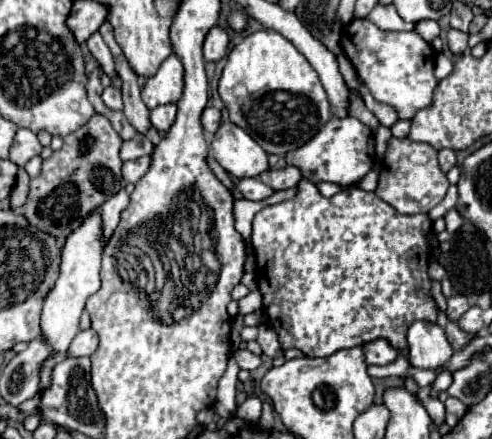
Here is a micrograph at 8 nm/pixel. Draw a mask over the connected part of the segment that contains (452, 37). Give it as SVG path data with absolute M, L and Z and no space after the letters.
M451 29L449 35L447 35L447 41L449 41L449 49L451 49L451 53L453 53L455 57L463 55L463 51L467 49L467 35L461 33L461 31Z

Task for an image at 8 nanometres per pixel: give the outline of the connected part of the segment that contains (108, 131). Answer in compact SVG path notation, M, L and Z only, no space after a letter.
M95 113L87 125L69 133L63 139L63 149L43 161L41 173L31 179L23 213L29 223L45 229L57 239L65 239L77 229L89 211L101 207L121 187L121 143L123 141L113 131L109 119L99 113Z

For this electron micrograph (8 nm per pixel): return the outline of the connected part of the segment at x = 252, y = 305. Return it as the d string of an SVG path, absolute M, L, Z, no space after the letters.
M251 291L247 297L239 299L239 315L249 315L253 311L261 309L261 293L259 291Z

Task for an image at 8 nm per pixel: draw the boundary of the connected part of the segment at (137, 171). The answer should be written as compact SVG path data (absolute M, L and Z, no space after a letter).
M149 155L139 157L135 161L125 161L123 163L123 179L127 183L137 183L149 171L149 165L151 165L151 157Z

